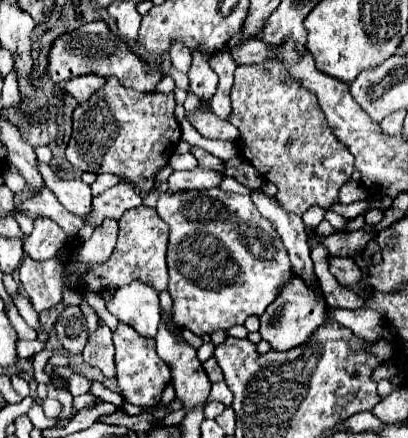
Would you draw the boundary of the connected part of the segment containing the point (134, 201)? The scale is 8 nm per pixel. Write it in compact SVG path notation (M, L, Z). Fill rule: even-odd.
M121 182L93 198L91 224L97 228L97 224L101 224L103 218L113 218L118 221L125 210L137 208L140 205L142 205L142 198L131 184Z

